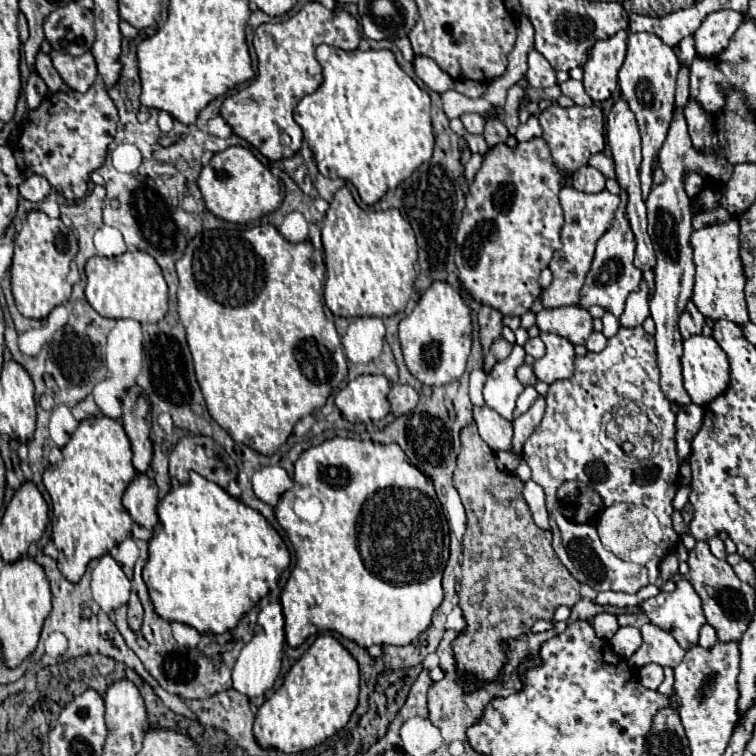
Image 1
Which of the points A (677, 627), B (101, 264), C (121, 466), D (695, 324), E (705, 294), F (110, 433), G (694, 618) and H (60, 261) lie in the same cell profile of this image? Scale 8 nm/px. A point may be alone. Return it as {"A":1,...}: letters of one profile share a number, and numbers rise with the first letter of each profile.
{"A":1,"B":2,"C":3,"D":4,"E":5,"F":3,"G":1,"H":6}

